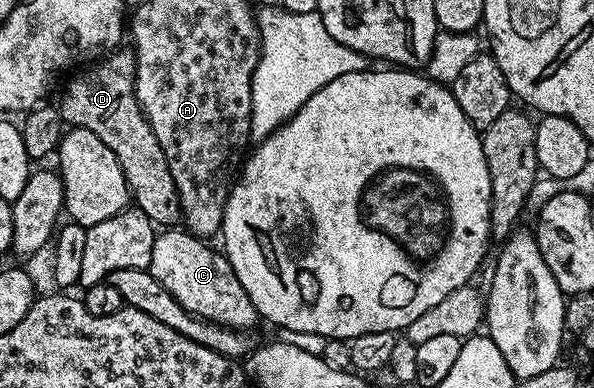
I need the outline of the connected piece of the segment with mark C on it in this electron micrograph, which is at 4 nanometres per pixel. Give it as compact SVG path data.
M165 229L156 235L147 270L186 312L230 330L248 330L258 322L254 304L250 296L246 296L246 288L242 288L238 276L234 276L234 268L227 258L219 249L211 250L208 245L207 241L189 234L187 229Z

